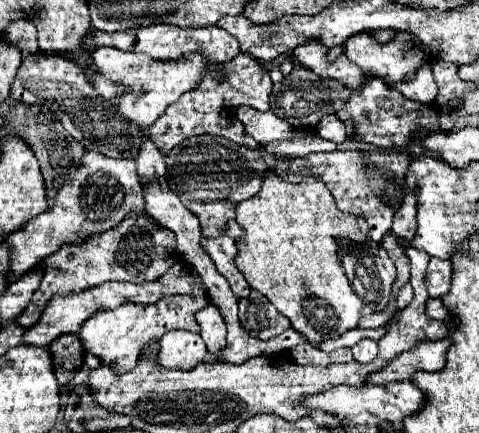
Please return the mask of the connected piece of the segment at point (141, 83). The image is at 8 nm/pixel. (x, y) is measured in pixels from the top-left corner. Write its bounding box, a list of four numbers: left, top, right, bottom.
[85,48,213,128]

